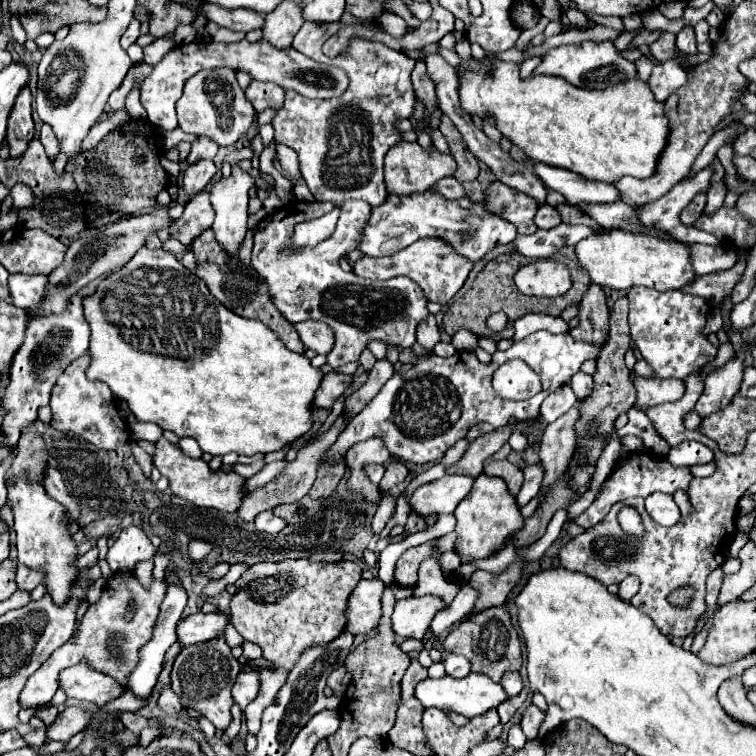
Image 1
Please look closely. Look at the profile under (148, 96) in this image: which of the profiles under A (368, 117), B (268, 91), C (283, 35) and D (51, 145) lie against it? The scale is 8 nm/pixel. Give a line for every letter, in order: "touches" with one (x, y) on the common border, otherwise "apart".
A: touches (322, 63)
B: touches (271, 82)
C: touches (275, 46)
D: apart

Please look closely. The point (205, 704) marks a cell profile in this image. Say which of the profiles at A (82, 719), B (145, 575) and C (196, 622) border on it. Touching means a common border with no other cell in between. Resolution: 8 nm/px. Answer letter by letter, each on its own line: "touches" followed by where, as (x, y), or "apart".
A: apart
B: apart
C: touches (203, 641)

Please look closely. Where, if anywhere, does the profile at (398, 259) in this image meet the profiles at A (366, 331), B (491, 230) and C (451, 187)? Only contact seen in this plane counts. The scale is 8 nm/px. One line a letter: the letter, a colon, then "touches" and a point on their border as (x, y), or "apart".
A: touches (395, 277)
B: touches (424, 238)
C: apart

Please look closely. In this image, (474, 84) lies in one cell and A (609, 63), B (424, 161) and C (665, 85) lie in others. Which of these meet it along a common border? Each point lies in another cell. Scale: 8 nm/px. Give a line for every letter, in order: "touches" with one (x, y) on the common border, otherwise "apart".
A: touches (581, 87)
B: apart
C: touches (652, 93)

